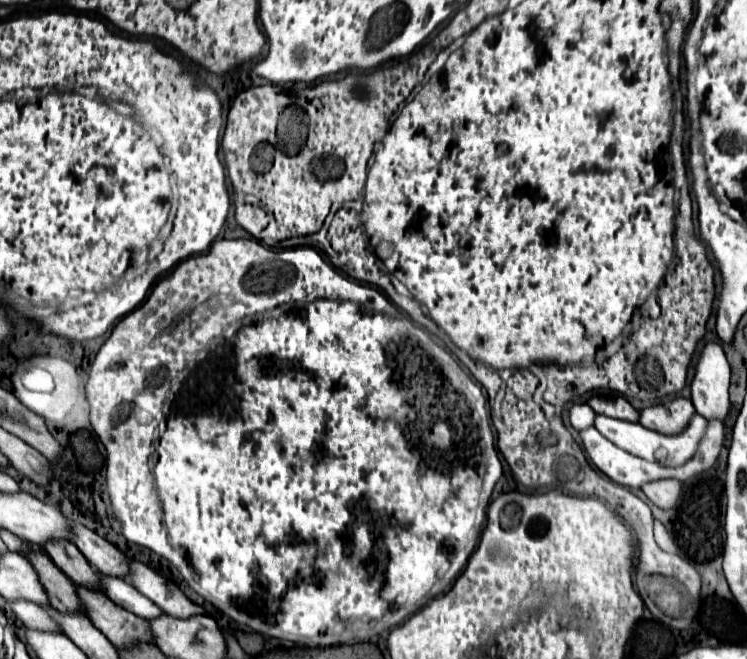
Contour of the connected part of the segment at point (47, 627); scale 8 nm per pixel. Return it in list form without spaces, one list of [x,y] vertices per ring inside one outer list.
[[[18,600],[18,602],[10,602],[10,608],[14,610],[14,614],[24,622],[26,628],[40,628],[42,632],[62,632],[60,624],[42,608],[38,608],[32,602],[26,600]]]

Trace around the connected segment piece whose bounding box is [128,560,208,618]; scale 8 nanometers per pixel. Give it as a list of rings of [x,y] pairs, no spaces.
[[[132,560],[130,562],[132,566],[132,572],[130,572],[130,578],[128,582],[140,590],[144,596],[148,596],[156,606],[160,606],[164,612],[168,612],[170,616],[196,616],[196,614],[208,614],[204,606],[198,606],[194,602],[190,602],[182,592],[180,588],[162,578],[160,574],[156,574],[152,568]]]

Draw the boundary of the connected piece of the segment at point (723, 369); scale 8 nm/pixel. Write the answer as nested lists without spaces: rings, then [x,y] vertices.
[[[706,344],[692,380],[692,404],[706,420],[724,420],[730,410],[730,366],[718,344]]]

